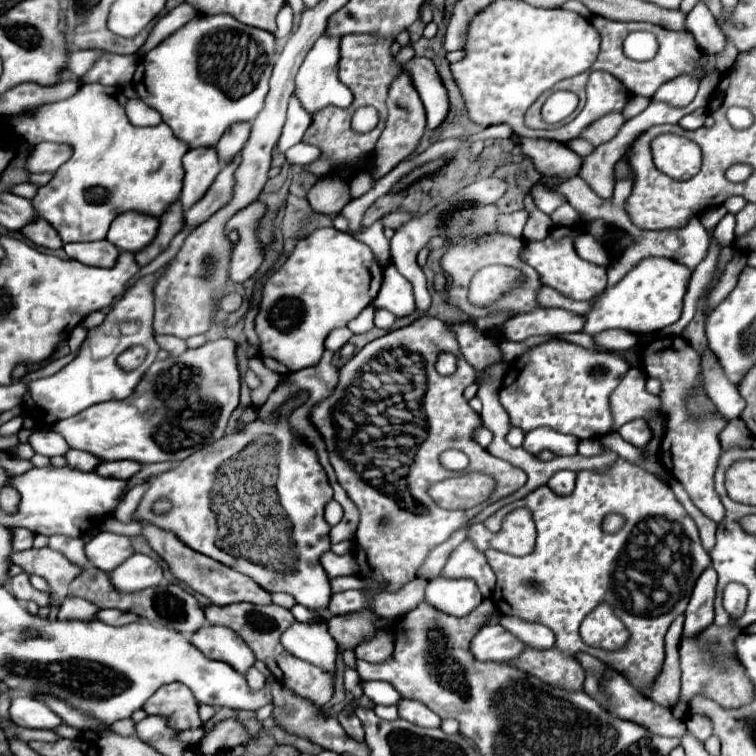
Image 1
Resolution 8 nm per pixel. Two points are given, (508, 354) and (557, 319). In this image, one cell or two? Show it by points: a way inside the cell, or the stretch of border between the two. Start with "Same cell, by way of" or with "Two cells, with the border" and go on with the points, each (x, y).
Two cells, with the border (511, 341), (523, 342), (524, 340), (527, 340), (528, 338), (531, 338), (533, 336), (555, 336)

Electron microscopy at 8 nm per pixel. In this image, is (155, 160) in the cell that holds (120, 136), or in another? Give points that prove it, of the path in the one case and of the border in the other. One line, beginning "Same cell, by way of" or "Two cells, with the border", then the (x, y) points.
Same cell, by way of (136, 166)

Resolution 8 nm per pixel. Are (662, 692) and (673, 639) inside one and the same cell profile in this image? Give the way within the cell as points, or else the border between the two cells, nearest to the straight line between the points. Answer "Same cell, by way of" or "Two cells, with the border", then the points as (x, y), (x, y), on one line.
Same cell, by way of (671, 666)

